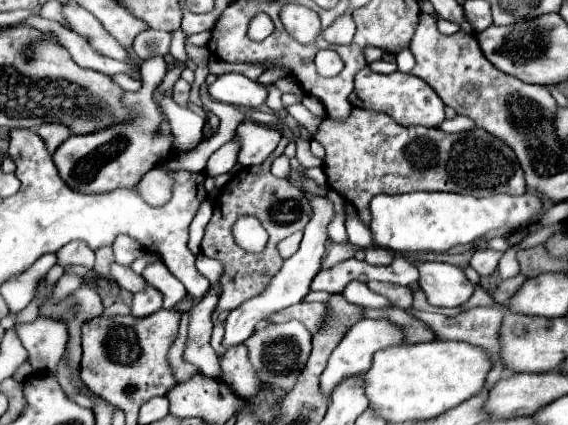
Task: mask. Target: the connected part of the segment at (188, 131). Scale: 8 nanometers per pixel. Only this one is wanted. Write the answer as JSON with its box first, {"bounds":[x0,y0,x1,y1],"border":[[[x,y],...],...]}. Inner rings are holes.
{"bounds":[159,95,203,153],"border":[[[163,95],[159,107],[171,125],[173,147],[177,153],[195,149],[203,141],[203,117],[195,115],[189,107],[177,105],[171,95]]]}

